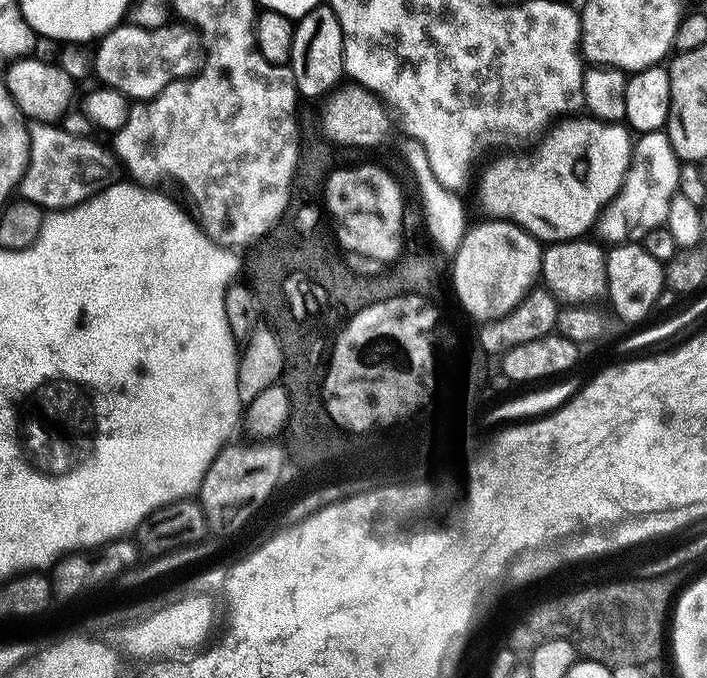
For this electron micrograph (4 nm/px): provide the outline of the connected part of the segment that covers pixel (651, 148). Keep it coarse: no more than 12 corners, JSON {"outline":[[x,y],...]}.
{"outline":[[667,131],[641,133],[596,230],[625,243],[668,219],[682,162]]}

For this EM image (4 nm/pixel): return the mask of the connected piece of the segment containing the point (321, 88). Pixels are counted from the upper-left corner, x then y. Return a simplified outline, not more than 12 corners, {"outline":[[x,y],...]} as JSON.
{"outline":[[332,8],[295,21],[290,67],[301,97],[327,97],[345,75]]}

